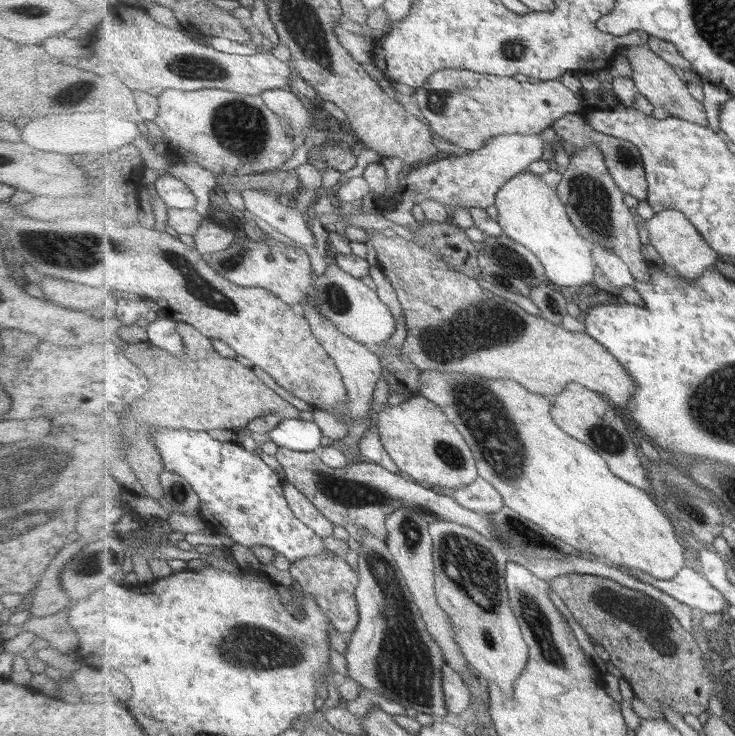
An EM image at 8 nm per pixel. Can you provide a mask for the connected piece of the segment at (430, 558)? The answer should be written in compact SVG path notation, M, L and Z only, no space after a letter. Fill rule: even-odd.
M401 508L389 514L385 520L388 527L388 547L392 551L401 572L404 574L415 602L423 614L423 618L429 628L429 632L441 646L445 663L457 673L469 671L468 661L455 639L455 629L449 619L449 613L438 603L436 594L436 570L434 561L433 537L430 533L429 523L420 513L413 508Z

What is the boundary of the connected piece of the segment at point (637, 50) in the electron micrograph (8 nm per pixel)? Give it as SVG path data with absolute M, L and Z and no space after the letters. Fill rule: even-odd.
M648 44L628 46L626 49L623 49L622 55L633 66L632 79L639 87L640 94L645 96L655 109L667 109L671 117L679 117L703 126L709 125L702 102L689 94L687 84L683 83L680 73L675 71L675 67L671 66L671 63L667 62L664 58L661 58L661 55L655 54Z

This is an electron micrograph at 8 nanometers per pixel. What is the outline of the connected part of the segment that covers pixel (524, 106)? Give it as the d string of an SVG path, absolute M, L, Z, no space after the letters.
M440 70L429 77L420 89L416 89L414 96L418 101L421 114L429 122L431 129L446 142L469 151L481 150L488 141L504 134L539 134L566 114L582 112L585 102L576 92L571 92L563 82L557 80L541 81L540 83L519 82L513 77L489 76L489 74L475 74L471 70Z

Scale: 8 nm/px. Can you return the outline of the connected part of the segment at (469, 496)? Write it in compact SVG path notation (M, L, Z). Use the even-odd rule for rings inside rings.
M481 476L467 486L454 489L452 496L461 506L478 513L498 513L506 505L501 493Z

